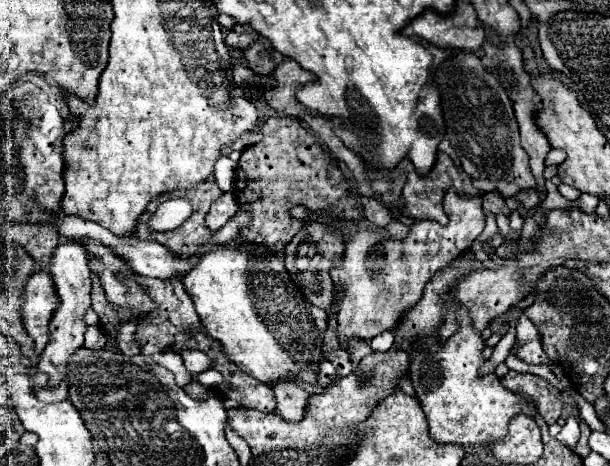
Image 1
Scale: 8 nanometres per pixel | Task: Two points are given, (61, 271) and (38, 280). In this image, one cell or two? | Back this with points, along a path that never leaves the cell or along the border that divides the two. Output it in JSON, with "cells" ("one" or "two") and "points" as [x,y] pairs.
{"cells":"two","points":[[51,334],[49,325],[51,324],[53,313],[56,313],[57,305],[60,305],[60,299],[58,298],[52,275],[49,275],[48,270]]}

